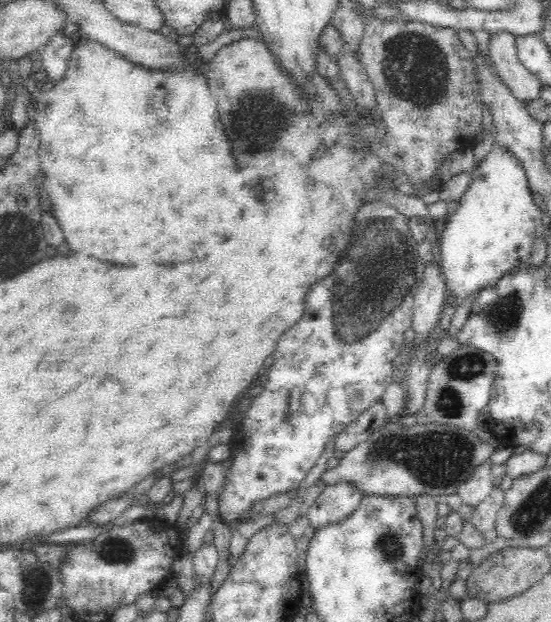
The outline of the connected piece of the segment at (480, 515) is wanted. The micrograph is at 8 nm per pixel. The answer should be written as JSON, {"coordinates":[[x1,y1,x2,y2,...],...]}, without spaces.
{"coordinates":[[496,485,491,495,474,508,473,518,471,518,470,522,477,531,483,533,487,538,495,539,498,537,495,524,498,510,503,507,504,499,505,491,497,488]]}

